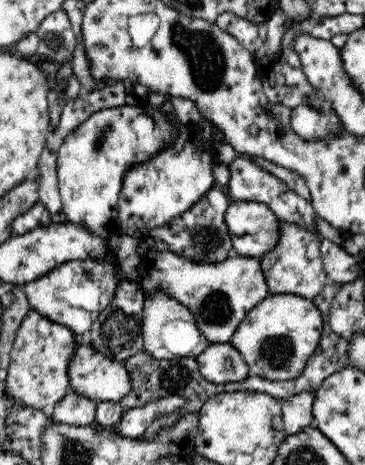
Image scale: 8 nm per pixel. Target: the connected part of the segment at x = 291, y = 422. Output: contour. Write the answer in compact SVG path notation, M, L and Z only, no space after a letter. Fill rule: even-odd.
M304 392L283 400L283 424L287 435L297 434L303 427L314 426L312 413L314 398L313 392Z

